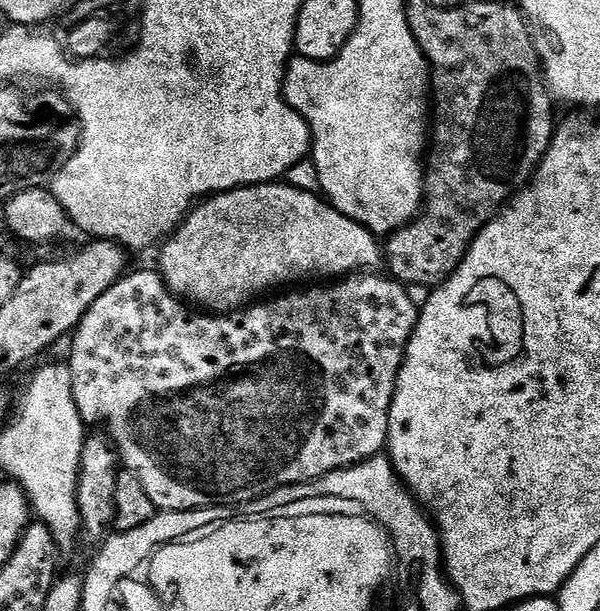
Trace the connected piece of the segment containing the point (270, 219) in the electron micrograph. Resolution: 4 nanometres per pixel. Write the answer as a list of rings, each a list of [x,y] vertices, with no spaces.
[[[278,181],[264,182],[257,186],[240,186],[238,190],[224,190],[221,194],[212,194],[200,201],[198,205],[187,211],[182,222],[174,227],[171,239],[163,246],[163,255],[159,258],[158,273],[163,275],[167,286],[174,294],[186,300],[188,303],[196,302],[196,307],[207,312],[238,312],[248,304],[254,303],[256,299],[266,290],[274,286],[287,288],[292,284],[307,284],[312,280],[335,280],[340,276],[346,276],[356,272],[366,271],[368,268],[375,268],[381,262],[381,242],[371,231],[366,230],[361,224],[349,220],[341,212],[334,210],[330,202],[324,200],[318,193],[310,194],[307,190],[298,190],[295,186],[279,186]]]

